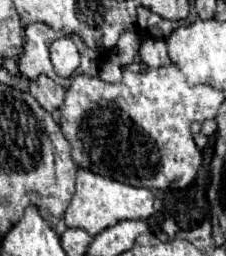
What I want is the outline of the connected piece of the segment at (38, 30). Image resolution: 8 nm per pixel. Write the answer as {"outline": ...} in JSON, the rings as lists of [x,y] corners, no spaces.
{"outline":[[[31,23],[25,27],[25,45],[19,55],[19,73],[29,79],[45,73],[61,83],[49,61],[49,27],[45,23]]]}

